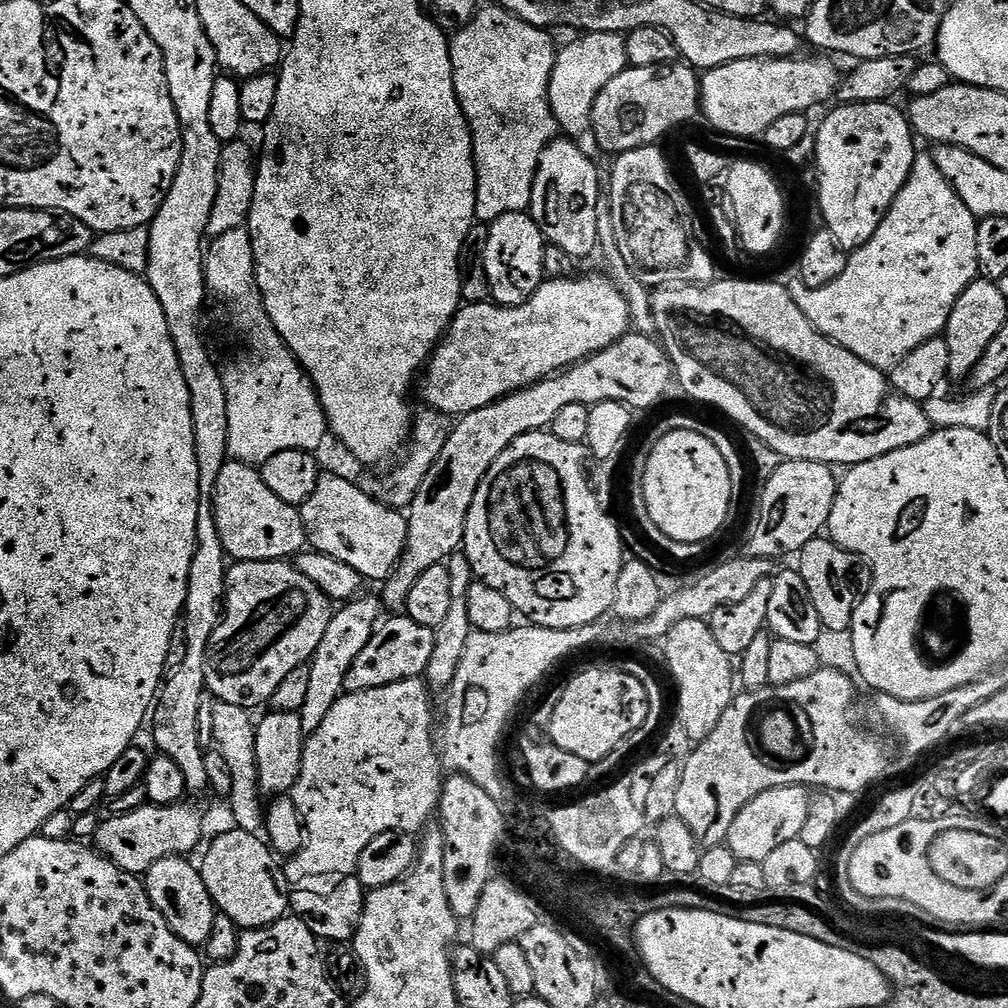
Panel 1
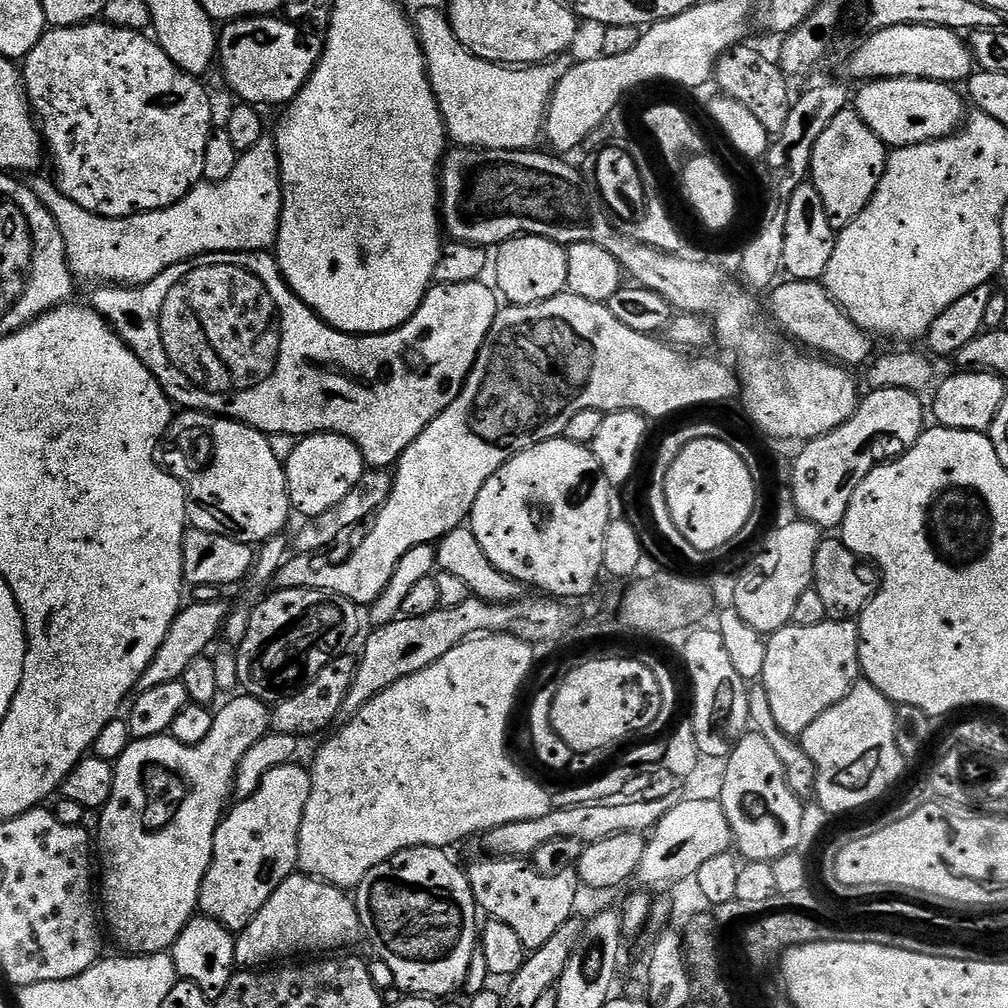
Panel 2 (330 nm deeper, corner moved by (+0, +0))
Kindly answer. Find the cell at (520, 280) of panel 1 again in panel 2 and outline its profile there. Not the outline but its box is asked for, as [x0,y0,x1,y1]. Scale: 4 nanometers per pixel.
[494,236,568,306]

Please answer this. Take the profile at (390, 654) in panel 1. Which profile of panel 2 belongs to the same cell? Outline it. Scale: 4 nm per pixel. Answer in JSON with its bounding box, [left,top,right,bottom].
[270,654,357,738]

